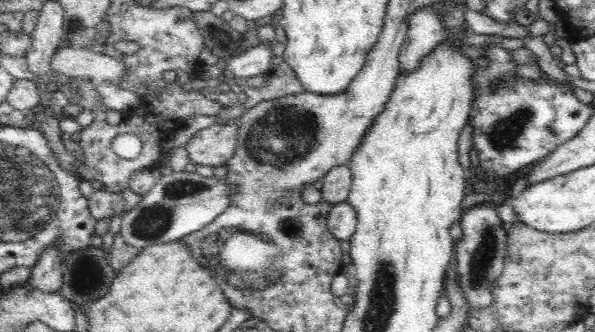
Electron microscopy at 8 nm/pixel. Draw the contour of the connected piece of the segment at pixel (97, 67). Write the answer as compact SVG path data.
M71 45L57 48L50 68L60 77L91 79L95 84L117 83L126 76L126 66L113 57Z

